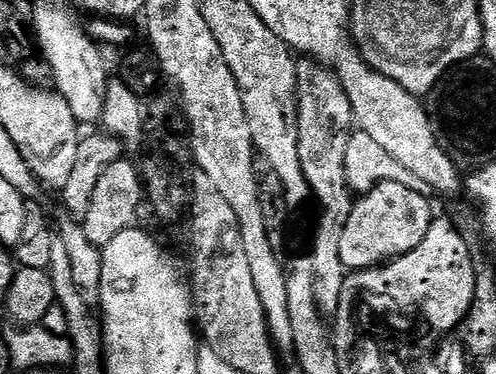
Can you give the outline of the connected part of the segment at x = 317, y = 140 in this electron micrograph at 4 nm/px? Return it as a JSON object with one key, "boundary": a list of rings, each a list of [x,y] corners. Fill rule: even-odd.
{"boundary":[[[303,58],[295,65],[297,70],[297,153],[305,181],[313,200],[319,203],[319,225],[315,228],[315,241],[311,244],[309,259],[312,264],[313,290],[317,306],[324,317],[334,317],[341,299],[342,283],[348,269],[341,262],[341,234],[349,222],[353,193],[345,178],[345,150],[355,124],[355,115],[349,98],[335,77],[334,71],[318,60]]]}

